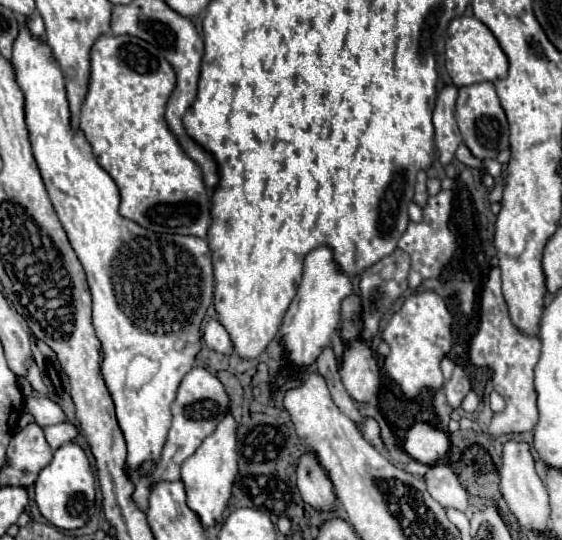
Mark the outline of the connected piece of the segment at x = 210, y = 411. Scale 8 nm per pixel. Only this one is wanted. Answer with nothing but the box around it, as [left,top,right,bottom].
[133,368,229,510]

